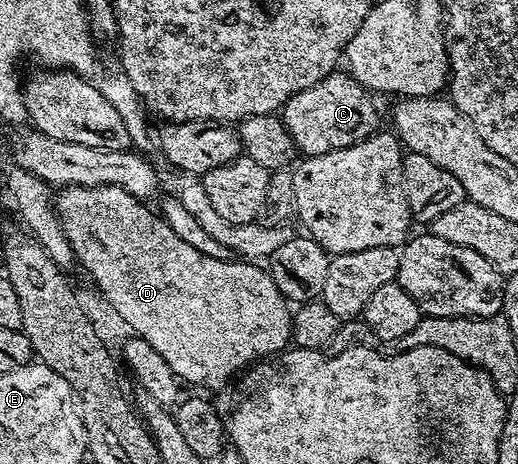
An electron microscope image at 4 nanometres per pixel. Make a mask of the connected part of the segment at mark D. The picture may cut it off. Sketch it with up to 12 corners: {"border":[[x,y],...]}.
{"border":[[63,187],[77,266],[183,384],[287,350],[257,262],[118,188]]}

